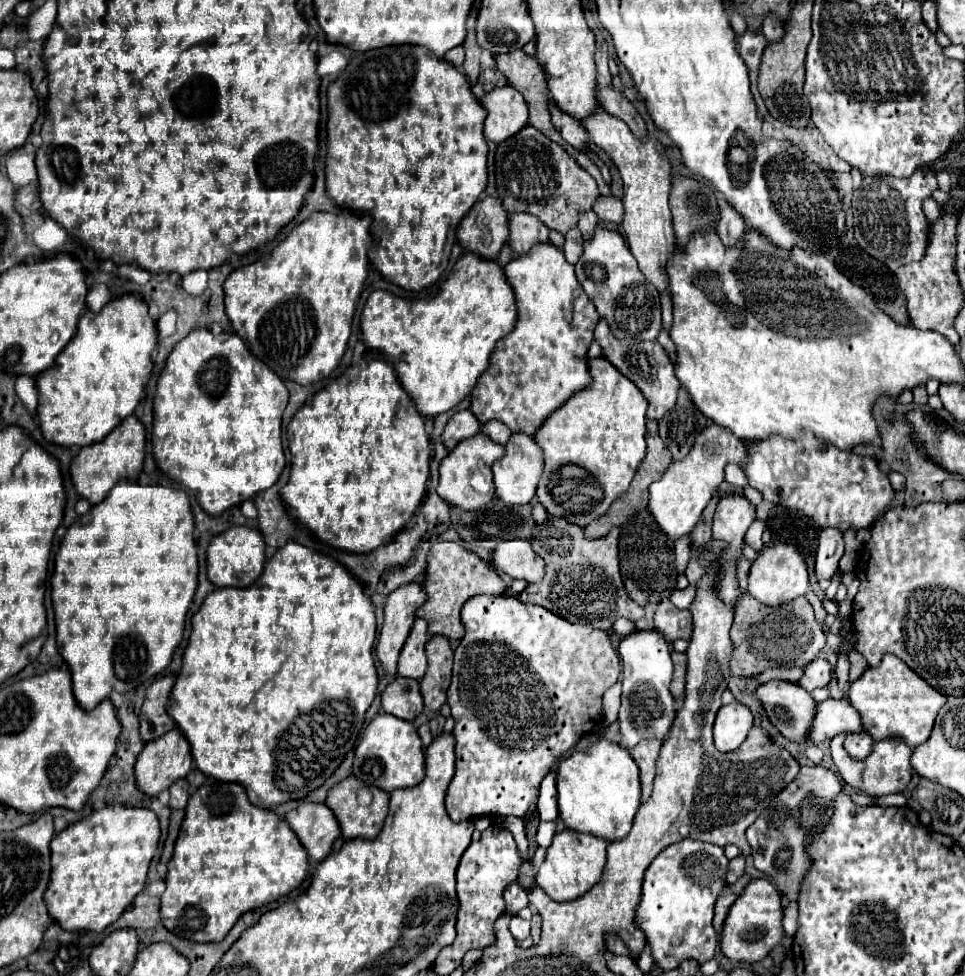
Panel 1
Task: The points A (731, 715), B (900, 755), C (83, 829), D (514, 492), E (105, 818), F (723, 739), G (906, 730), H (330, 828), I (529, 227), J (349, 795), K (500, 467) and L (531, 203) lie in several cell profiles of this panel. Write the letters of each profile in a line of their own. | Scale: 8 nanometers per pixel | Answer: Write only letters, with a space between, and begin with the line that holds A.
A F
B
C E
D K
G
H
I
J
L

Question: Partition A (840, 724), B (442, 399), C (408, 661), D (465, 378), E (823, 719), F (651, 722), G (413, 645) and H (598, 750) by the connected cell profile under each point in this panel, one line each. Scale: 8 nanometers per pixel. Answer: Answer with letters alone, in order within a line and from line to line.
A E
B D
C G
F
H

